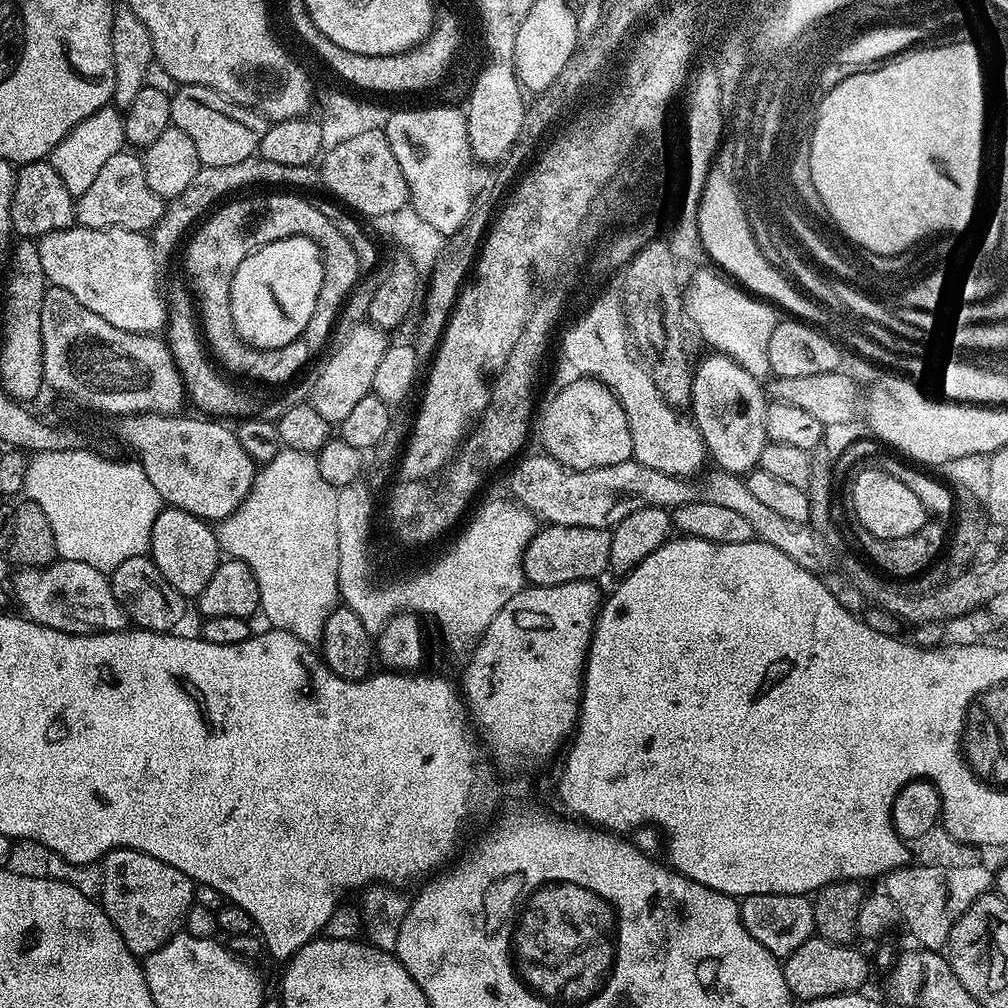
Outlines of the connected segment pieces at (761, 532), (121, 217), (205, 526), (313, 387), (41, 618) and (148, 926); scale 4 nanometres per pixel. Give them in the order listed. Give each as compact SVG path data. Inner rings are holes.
M539 455L522 461L513 470L510 496L545 525L590 526L611 530L618 522L622 522L622 518L634 514L634 510L675 510L683 504L691 504L693 500L705 500L714 502L714 506L727 506L742 514L742 518L748 519L750 526L754 526L755 539L766 541L775 551L786 554L787 559L794 558L794 562L798 562L799 568L803 568L805 573L825 574L833 571L832 548L824 541L827 539L815 528L790 522L769 510L760 499L750 494L747 479L735 472L708 470L699 477L700 484L692 484L696 482L662 474L662 470L650 470L650 466L642 466L634 459L618 462L614 466L574 470L562 466L562 462L552 456Z
M121 150L107 159L98 178L87 187L86 192L75 197L75 223L82 228L125 228L131 232L147 233L162 218L164 201L146 182L144 161L135 151Z
M164 506L161 507L158 518L154 518L150 558L158 570L162 570L162 578L166 578L166 582L170 582L170 586L174 586L180 596L198 598L222 562L222 549L209 521L199 520L181 508Z
M367 322L359 324L357 328L352 328L348 337L342 342L342 346L338 346L331 353L333 356L325 362L324 369L316 376L316 381L310 384L312 407L332 426L339 425L340 421L346 418L346 414L350 414L350 410L354 410L357 402L362 402L362 398L366 398L372 392L374 370L378 370L378 362L382 362L382 354L386 347L384 336L385 333L381 329Z
M57 558L45 568L20 568L17 573L10 588L15 603L16 600L20 603L19 611L33 624L70 632L73 636L119 632L129 627L128 615L118 598L114 598L111 579L94 566L86 566L86 562Z
M116 848L109 852L102 861L102 869L104 881L98 897L99 903L110 922L114 922L118 934L122 934L126 946L136 957L143 958L154 954L154 950L158 950L171 936L183 929L186 914L194 903L194 881L182 874L182 870L133 848Z

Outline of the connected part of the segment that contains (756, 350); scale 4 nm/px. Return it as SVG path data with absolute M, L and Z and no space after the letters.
M711 267L697 268L691 273L692 281L682 292L682 308L692 319L700 336L721 356L729 356L746 374L764 378L771 373L767 344L775 330L778 312L771 303L749 294L740 284Z

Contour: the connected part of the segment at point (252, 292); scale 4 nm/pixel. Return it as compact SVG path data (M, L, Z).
M305 236L299 238L282 238L278 242L270 242L261 248L255 248L250 255L244 258L243 264L238 266L238 270L232 272L232 277L227 281L226 291L230 298L230 318L236 323L236 328L240 328L240 332L244 332L244 336L248 336L248 340L252 340L252 344L284 344L284 340L290 338L294 333L304 329L304 320L308 320L308 315L312 313L313 307L317 301L319 291L323 282L323 262L321 260L321 249L310 238Z

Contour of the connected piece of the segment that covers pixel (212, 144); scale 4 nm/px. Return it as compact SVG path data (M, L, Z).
M197 84L177 87L170 99L171 126L182 130L194 142L197 158L203 167L230 166L233 162L242 162L242 158L257 155L266 127L266 121L260 113L235 104L233 100L227 100L212 88Z

